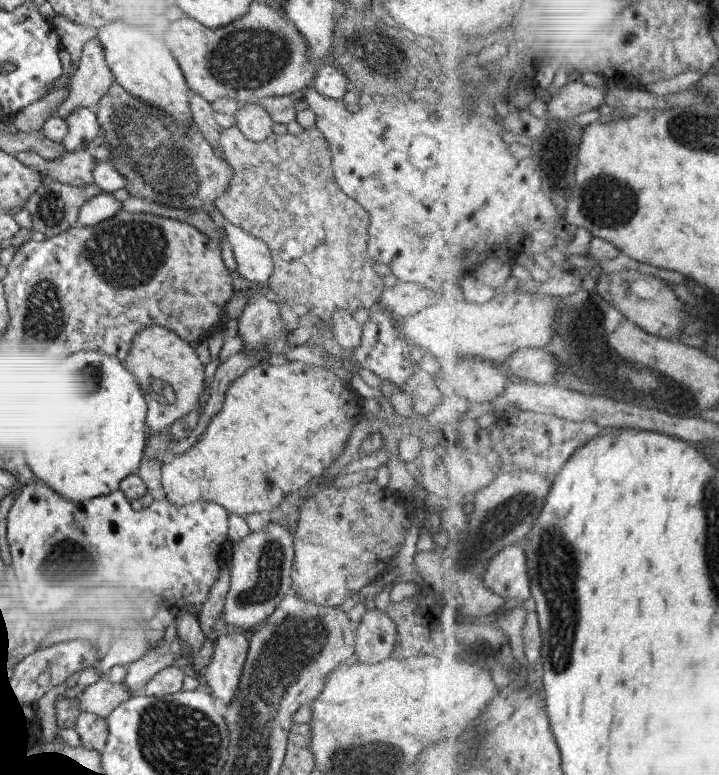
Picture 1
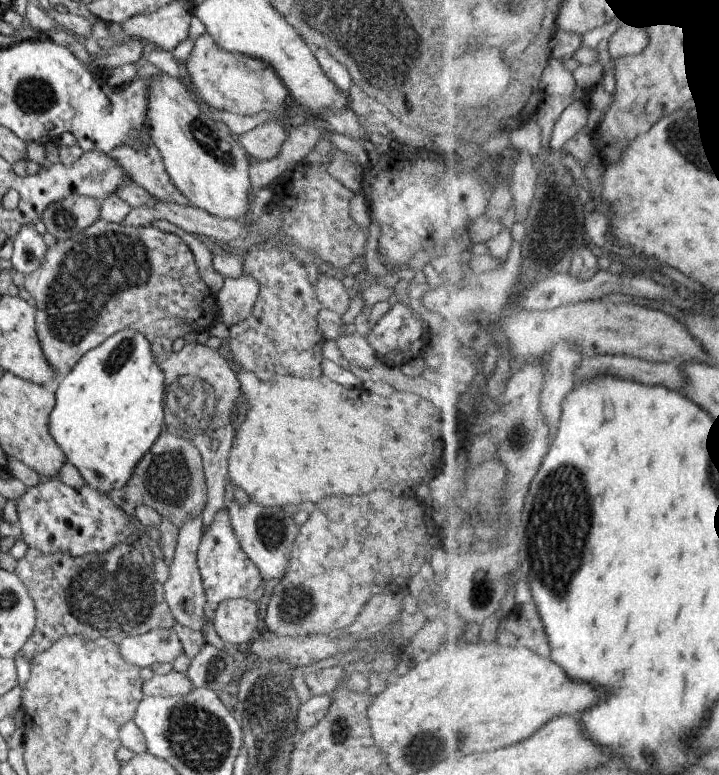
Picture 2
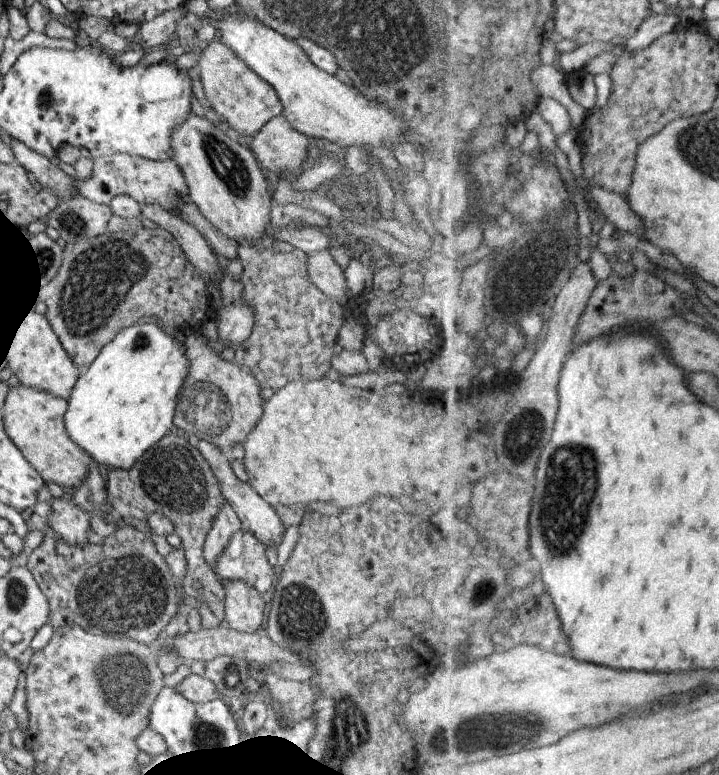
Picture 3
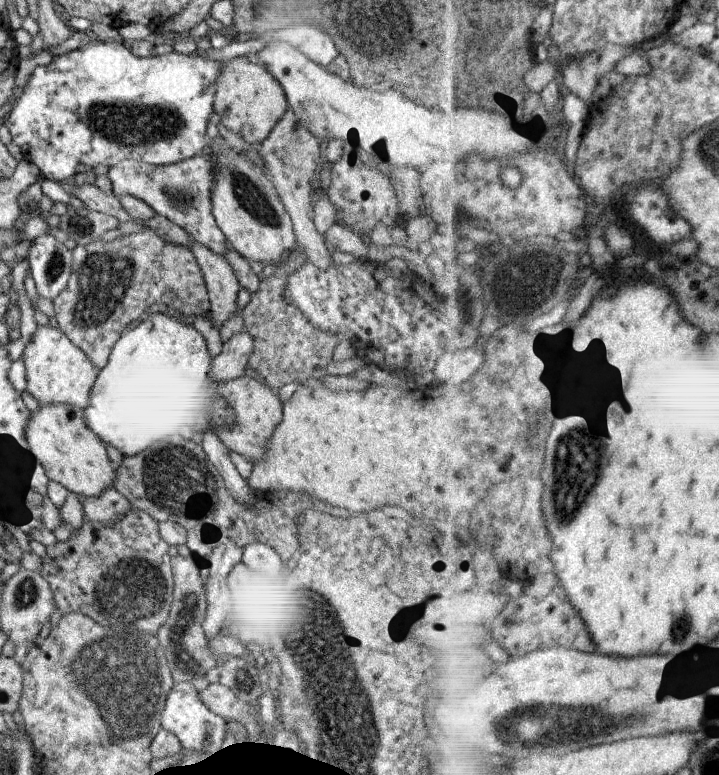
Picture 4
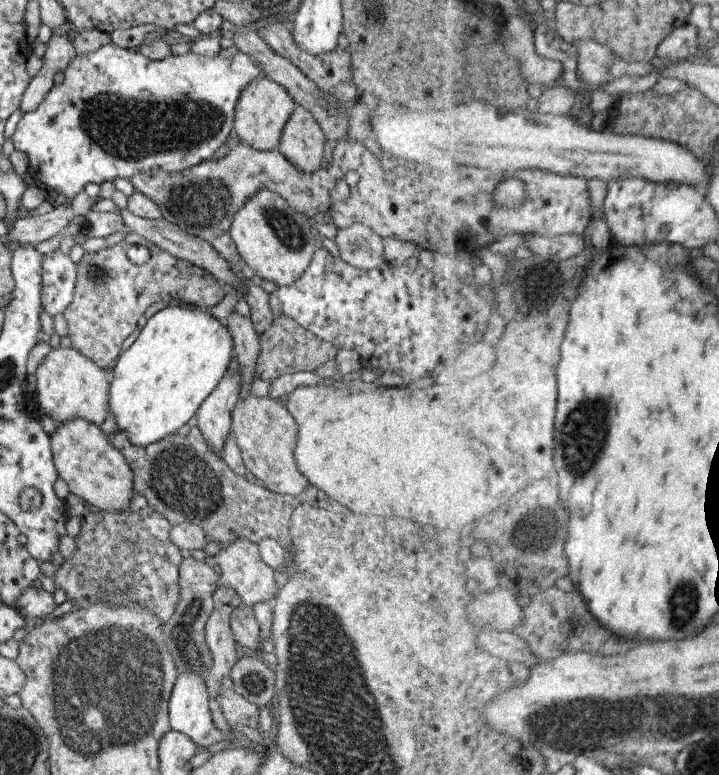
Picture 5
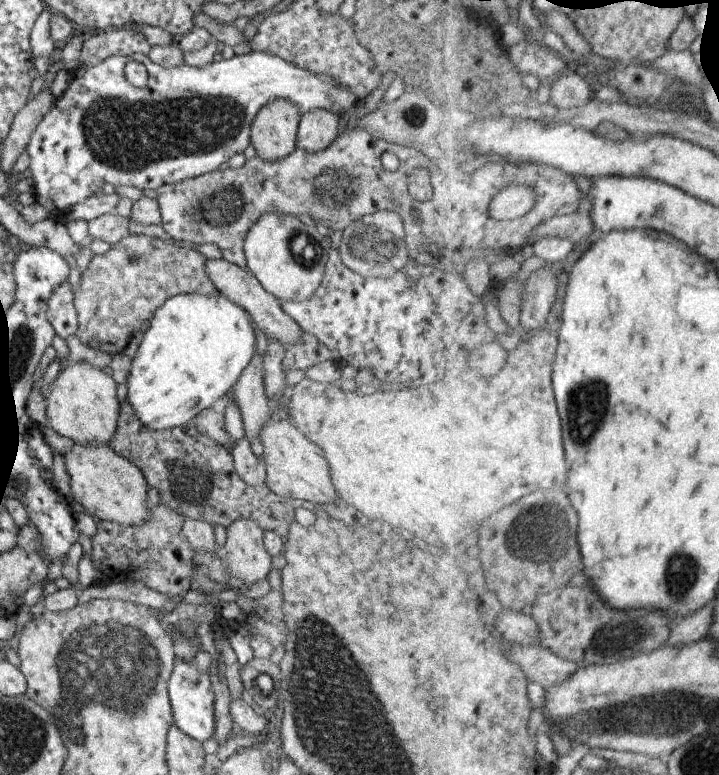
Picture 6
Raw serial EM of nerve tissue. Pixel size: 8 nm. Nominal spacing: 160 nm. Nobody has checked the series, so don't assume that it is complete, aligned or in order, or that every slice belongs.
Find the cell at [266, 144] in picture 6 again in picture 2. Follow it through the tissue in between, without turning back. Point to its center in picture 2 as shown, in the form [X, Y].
[228, 82]

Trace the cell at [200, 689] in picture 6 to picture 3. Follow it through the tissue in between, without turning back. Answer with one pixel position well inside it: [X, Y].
[202, 734]

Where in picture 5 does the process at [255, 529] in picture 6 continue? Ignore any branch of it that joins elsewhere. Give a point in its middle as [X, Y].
[241, 569]

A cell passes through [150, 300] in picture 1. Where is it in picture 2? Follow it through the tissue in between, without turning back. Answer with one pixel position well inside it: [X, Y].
[111, 278]

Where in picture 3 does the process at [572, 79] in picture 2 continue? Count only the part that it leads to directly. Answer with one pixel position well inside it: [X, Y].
[551, 82]

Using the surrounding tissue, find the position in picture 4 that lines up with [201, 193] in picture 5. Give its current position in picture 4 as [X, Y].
[201, 193]

